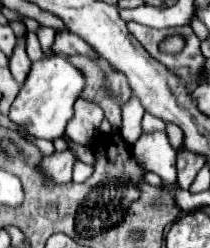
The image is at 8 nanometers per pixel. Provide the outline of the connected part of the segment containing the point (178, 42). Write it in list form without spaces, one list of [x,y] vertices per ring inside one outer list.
[[[175,34],[175,36],[167,36],[163,42],[161,42],[161,52],[171,52],[171,54],[175,54],[175,52],[179,52],[181,48],[185,46],[185,38],[183,36],[179,36],[179,34]]]

